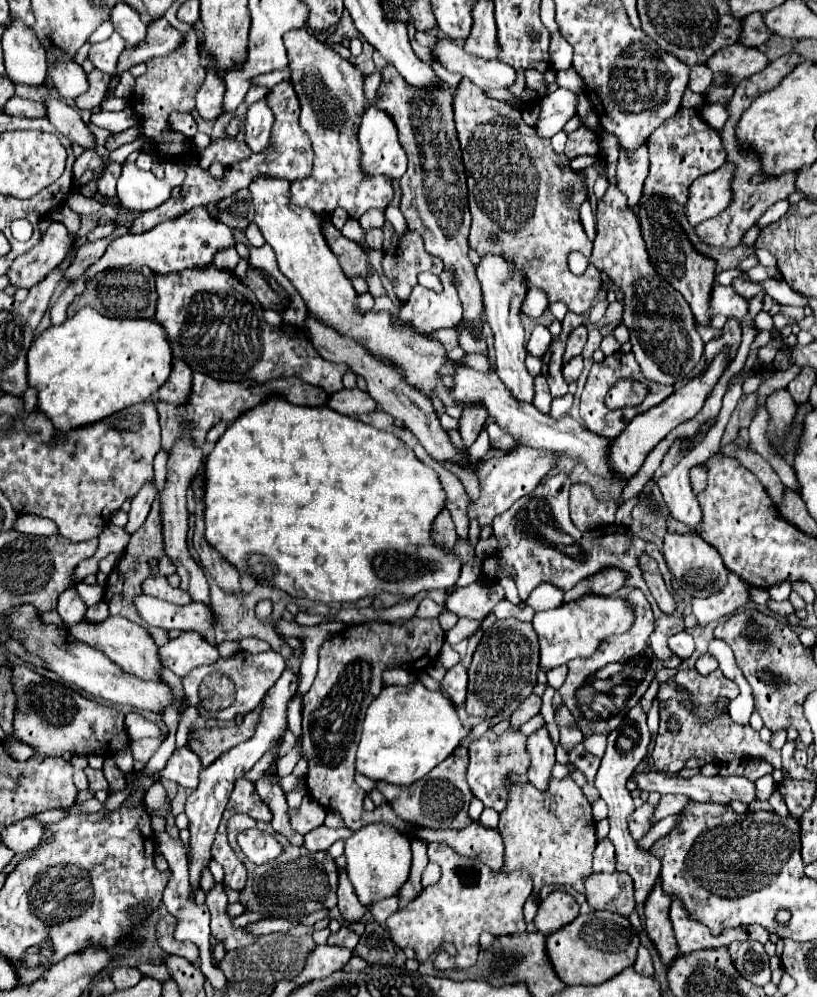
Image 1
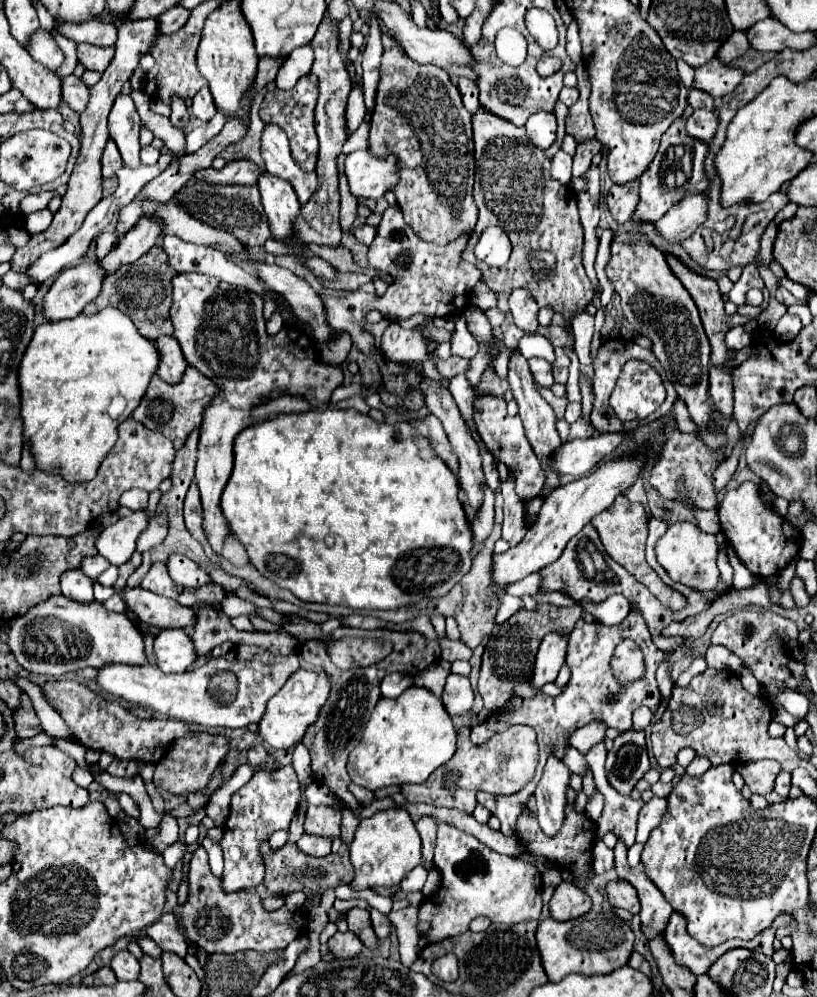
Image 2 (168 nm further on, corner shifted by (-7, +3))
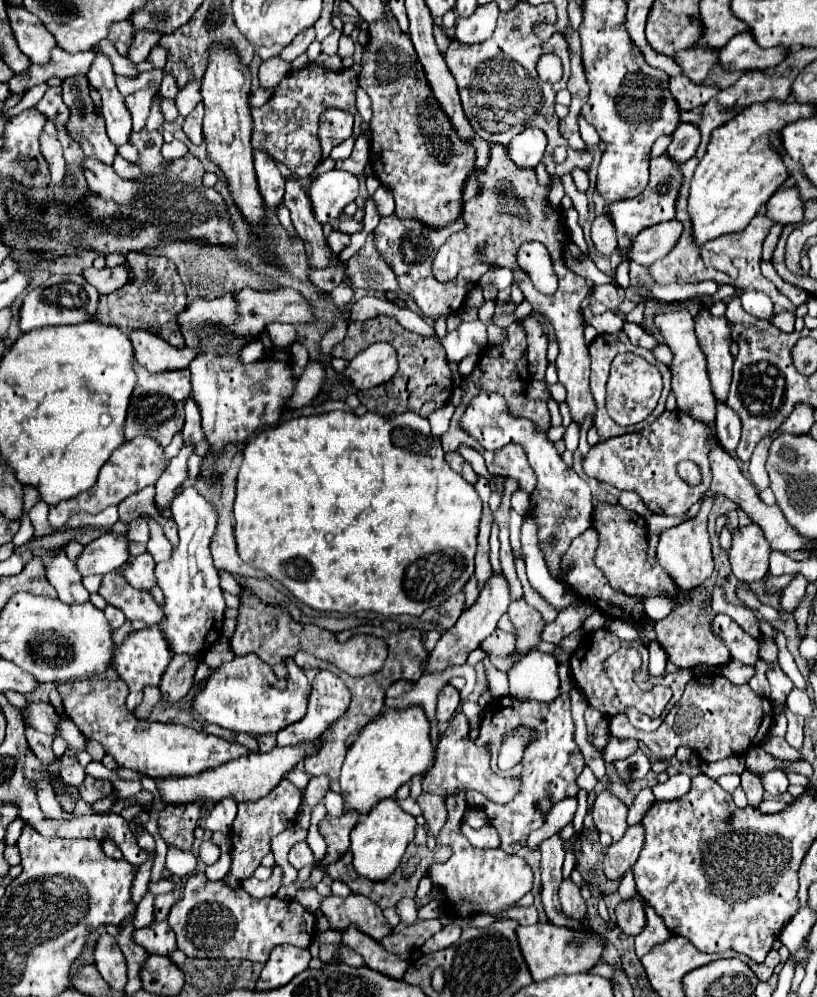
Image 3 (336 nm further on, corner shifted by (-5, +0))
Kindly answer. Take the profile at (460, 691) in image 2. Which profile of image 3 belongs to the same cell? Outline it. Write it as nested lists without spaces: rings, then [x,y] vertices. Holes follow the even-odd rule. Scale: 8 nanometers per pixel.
[[[447,683],[439,691],[439,697],[437,697],[437,721],[449,721],[455,715],[455,711],[459,709],[459,705],[461,705],[459,691]]]

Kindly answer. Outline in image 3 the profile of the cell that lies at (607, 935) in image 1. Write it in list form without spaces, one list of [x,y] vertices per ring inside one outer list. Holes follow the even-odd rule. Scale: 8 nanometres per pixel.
[[[535,923],[535,925],[521,927],[517,931],[517,937],[519,937],[519,949],[527,961],[527,967],[531,969],[533,981],[545,981],[555,975],[589,971],[599,963],[603,941],[605,941],[605,937],[599,937],[591,929],[573,931],[567,927],[555,927],[551,923]]]

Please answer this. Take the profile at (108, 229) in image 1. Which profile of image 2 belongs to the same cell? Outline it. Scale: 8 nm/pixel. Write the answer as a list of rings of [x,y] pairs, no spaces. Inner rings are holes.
[[[103,232],[96,243],[96,255],[99,260],[102,260],[118,243],[118,238],[108,232]]]

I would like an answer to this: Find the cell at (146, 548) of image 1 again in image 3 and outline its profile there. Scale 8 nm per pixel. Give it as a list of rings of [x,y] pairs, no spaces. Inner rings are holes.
[[[187,397],[187,405],[185,405],[183,441],[185,441],[185,443],[193,443],[193,445],[195,445],[195,451],[203,451],[203,455],[205,455],[207,449],[209,449],[207,439],[203,437],[203,427],[201,427],[201,417],[199,417],[199,407],[195,405],[195,399],[193,399],[193,397]]]

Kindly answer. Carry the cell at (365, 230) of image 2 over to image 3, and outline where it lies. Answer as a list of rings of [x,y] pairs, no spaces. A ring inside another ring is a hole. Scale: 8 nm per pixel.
[[[331,231],[331,233],[327,235],[327,245],[331,247],[331,251],[333,251],[335,255],[339,255],[339,253],[349,245],[349,235],[339,233],[339,231]]]

